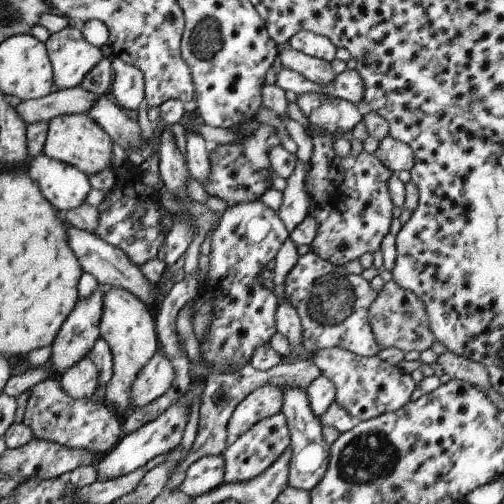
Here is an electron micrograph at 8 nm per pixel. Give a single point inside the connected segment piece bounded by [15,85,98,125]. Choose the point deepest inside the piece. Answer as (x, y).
(60, 102)

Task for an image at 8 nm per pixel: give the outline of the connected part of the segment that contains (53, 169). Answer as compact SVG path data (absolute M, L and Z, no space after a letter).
M44 153L35 156L27 169L27 173L39 186L44 198L60 213L80 206L86 200L85 196L88 196L88 193L92 190L88 175L85 172L74 165L50 158Z

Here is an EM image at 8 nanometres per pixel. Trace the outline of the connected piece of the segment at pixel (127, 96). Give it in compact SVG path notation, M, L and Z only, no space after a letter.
M118 57L111 58L113 81L109 95L124 109L138 110L145 100L145 80L142 71Z

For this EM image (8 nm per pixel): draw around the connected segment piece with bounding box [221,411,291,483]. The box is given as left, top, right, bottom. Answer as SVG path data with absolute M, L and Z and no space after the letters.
M280 411L274 416L258 421L252 428L240 435L221 455L225 460L224 483L247 483L260 476L291 444L291 434L286 415Z

